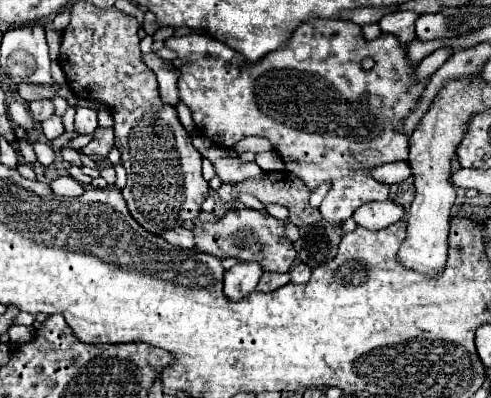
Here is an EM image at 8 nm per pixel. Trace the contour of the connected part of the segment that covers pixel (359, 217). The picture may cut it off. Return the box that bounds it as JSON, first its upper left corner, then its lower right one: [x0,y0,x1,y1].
[354,201,404,229]

